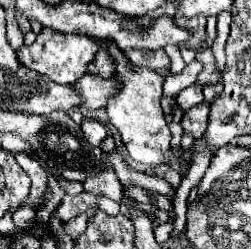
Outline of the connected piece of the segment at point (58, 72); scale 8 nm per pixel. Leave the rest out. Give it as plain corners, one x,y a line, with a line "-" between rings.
43,28
37,34
37,40
31,46
23,46
17,56
19,56
19,62
23,62
27,68
49,76
53,82
57,82
57,84
73,84
75,80
79,80
85,74
87,64
91,64
97,50
99,50
99,46
87,36
61,34
61,32

